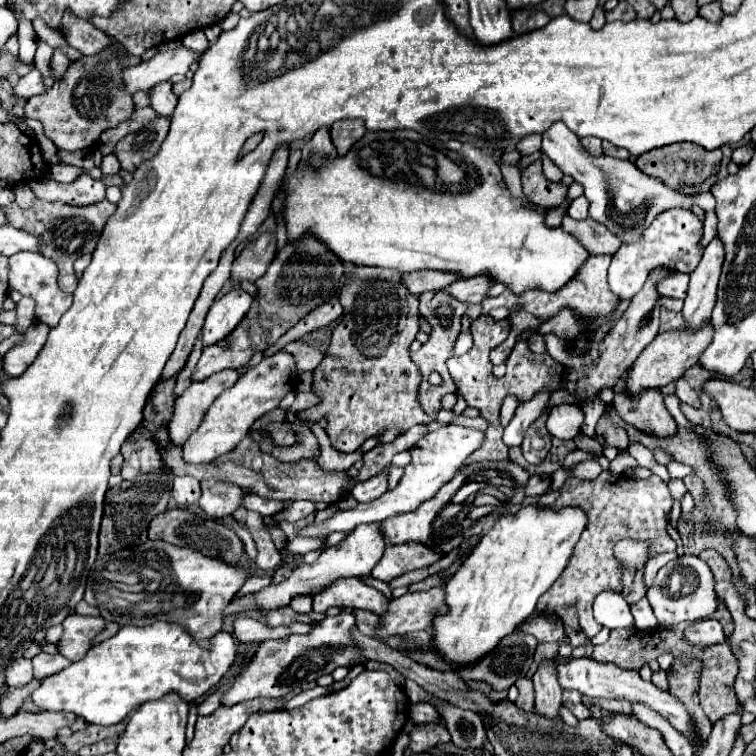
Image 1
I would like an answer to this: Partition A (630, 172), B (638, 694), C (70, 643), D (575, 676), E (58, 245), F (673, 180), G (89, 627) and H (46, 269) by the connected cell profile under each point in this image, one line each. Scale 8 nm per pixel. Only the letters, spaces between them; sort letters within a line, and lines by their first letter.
A
B D
C G
E
F
H

